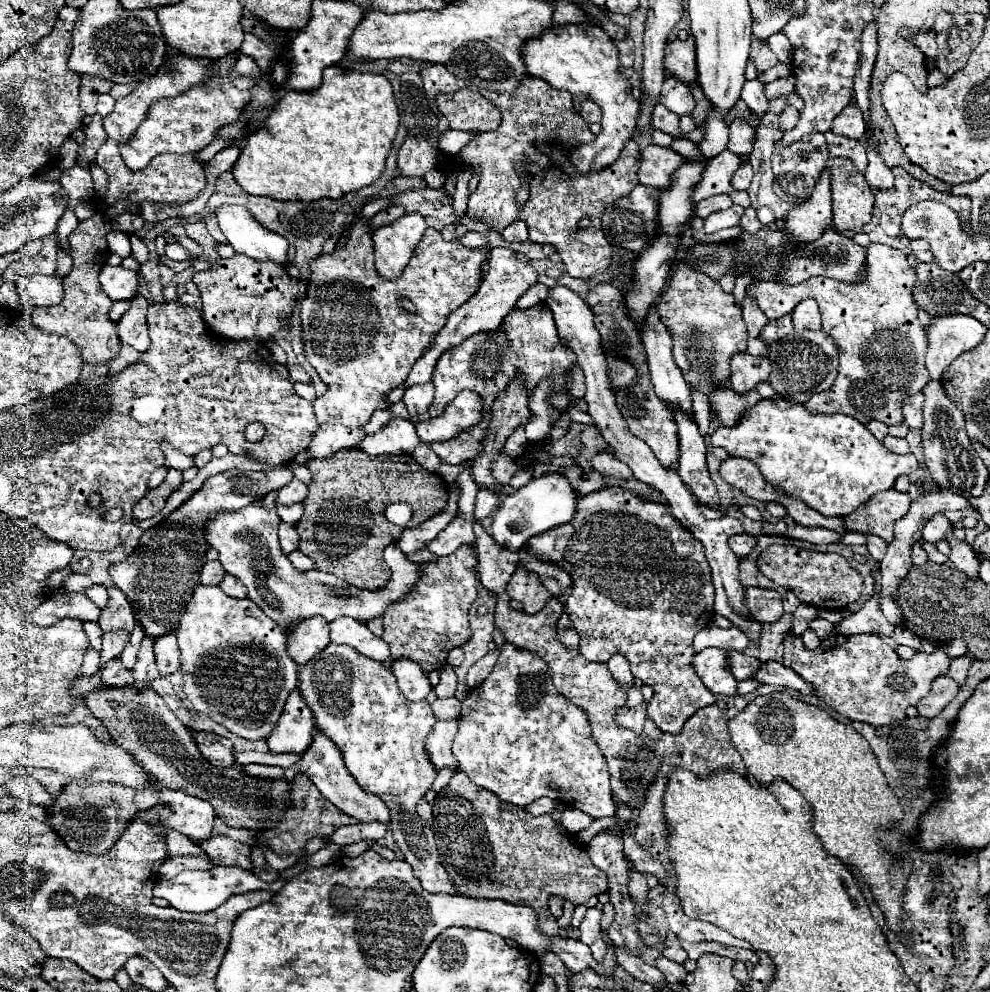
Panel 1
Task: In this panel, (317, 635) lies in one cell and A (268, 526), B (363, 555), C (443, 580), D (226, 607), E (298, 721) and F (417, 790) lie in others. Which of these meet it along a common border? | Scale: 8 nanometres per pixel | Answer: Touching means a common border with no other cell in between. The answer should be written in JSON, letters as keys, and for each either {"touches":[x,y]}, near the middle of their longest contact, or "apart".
{"A":{"touches":[303,618]},"B":"apart","C":"apart","D":{"touches":[286,650]},"E":"apart","F":{"touches":[314,655]}}

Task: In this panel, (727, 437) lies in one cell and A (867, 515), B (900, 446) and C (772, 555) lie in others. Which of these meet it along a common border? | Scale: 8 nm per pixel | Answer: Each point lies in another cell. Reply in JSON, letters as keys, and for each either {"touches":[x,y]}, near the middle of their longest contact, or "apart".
{"A":{"touches":[866,501]},"B":{"touches":[893,451]},"C":"apart"}

